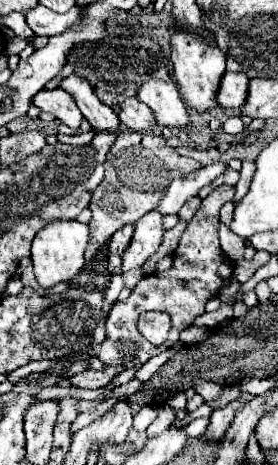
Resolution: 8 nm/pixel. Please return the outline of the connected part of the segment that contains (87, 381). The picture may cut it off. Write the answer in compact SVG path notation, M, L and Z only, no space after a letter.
M104 365L100 371L86 369L84 373L78 373L78 375L70 377L70 385L82 387L82 389L100 389L100 387L106 387L108 381L112 381L118 373L120 373L120 369L110 367L110 365Z

